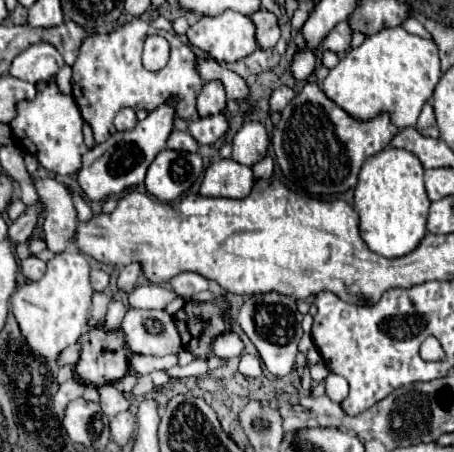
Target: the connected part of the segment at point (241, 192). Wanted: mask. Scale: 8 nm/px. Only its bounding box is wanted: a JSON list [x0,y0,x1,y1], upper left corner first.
[200,160,254,198]

